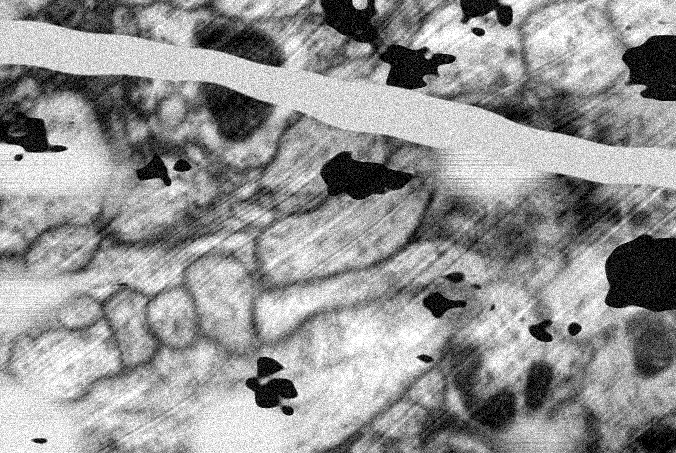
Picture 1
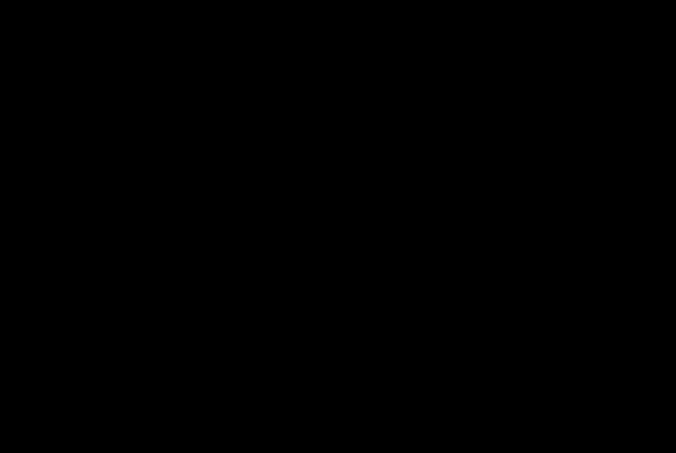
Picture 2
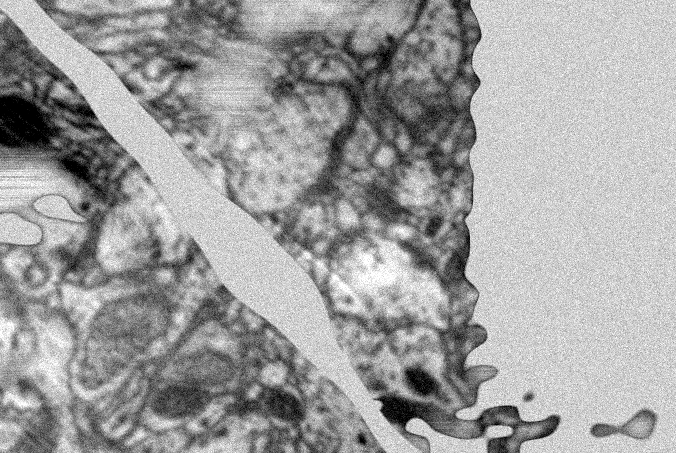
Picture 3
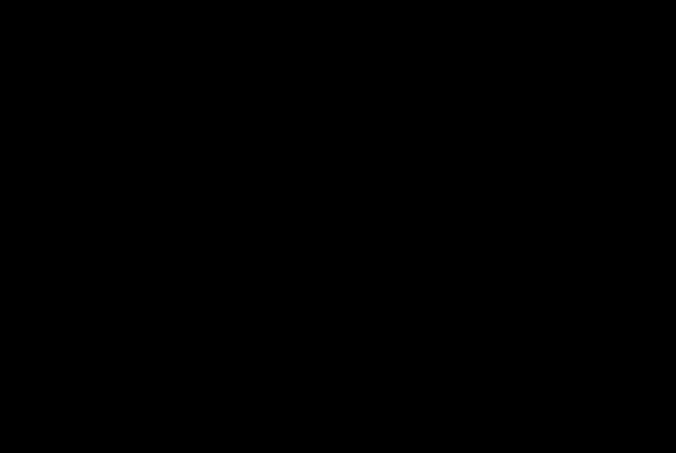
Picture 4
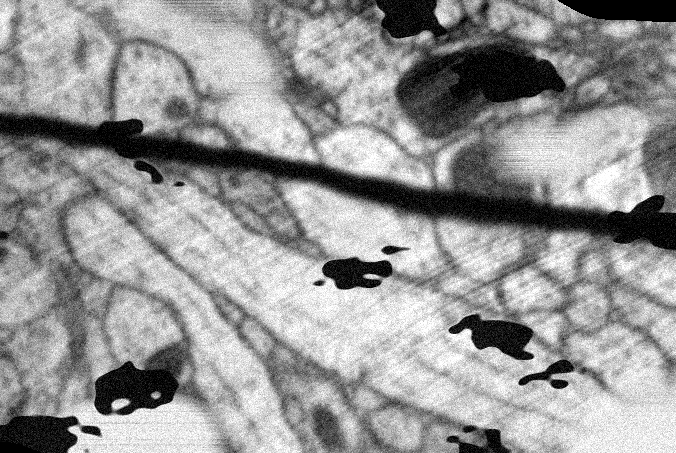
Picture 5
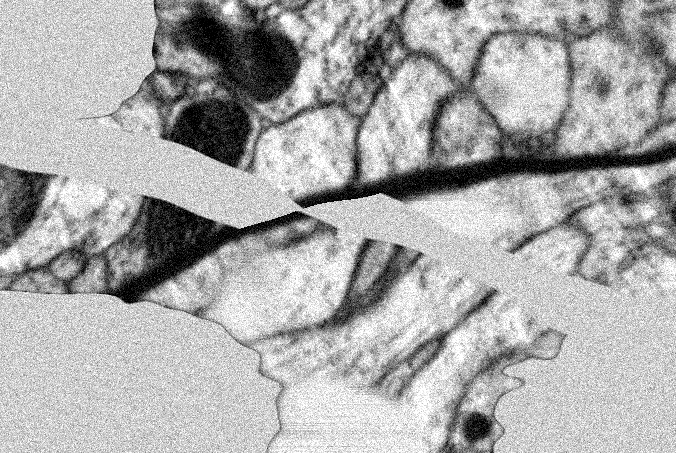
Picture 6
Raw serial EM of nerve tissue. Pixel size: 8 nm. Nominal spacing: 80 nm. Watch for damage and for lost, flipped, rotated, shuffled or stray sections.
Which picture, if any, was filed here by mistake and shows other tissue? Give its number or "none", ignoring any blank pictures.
3

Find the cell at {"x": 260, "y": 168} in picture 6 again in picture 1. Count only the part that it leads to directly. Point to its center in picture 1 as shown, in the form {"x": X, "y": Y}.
{"x": 326, "y": 152}

